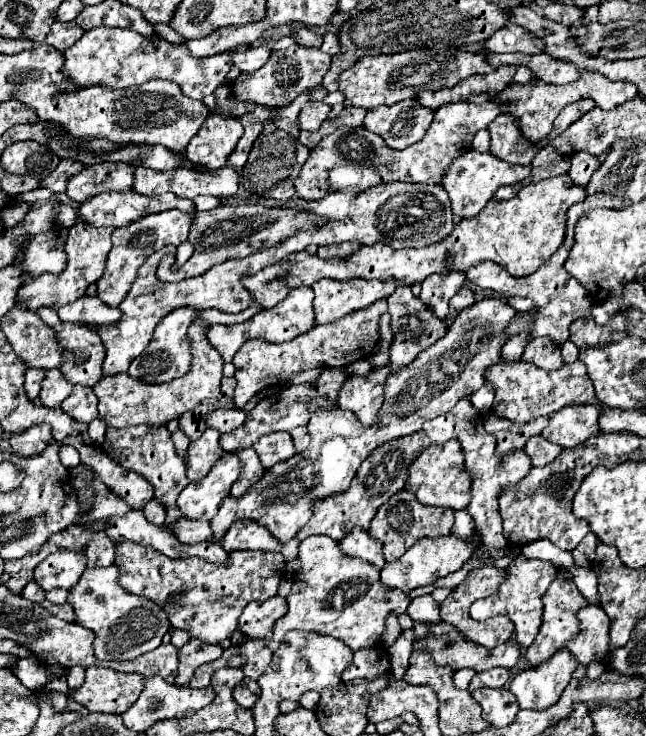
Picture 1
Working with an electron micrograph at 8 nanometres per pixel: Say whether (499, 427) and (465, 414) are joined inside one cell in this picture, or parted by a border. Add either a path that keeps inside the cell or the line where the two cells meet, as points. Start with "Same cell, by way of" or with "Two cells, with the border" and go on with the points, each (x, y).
Two cells, with the border (485, 414), (484, 427), (489, 434), (492, 434), (496, 438), (496, 455), (498, 457), (504, 458), (507, 457), (510, 453), (523, 449)

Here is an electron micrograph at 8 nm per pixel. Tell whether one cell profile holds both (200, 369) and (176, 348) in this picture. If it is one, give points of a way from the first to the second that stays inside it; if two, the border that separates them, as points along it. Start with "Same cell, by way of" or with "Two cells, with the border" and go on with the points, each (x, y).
Two cells, with the border (127, 373), (131, 378), (150, 385), (166, 384), (184, 376), (190, 370), (192, 362), (187, 330), (193, 323), (193, 320), (198, 317)

